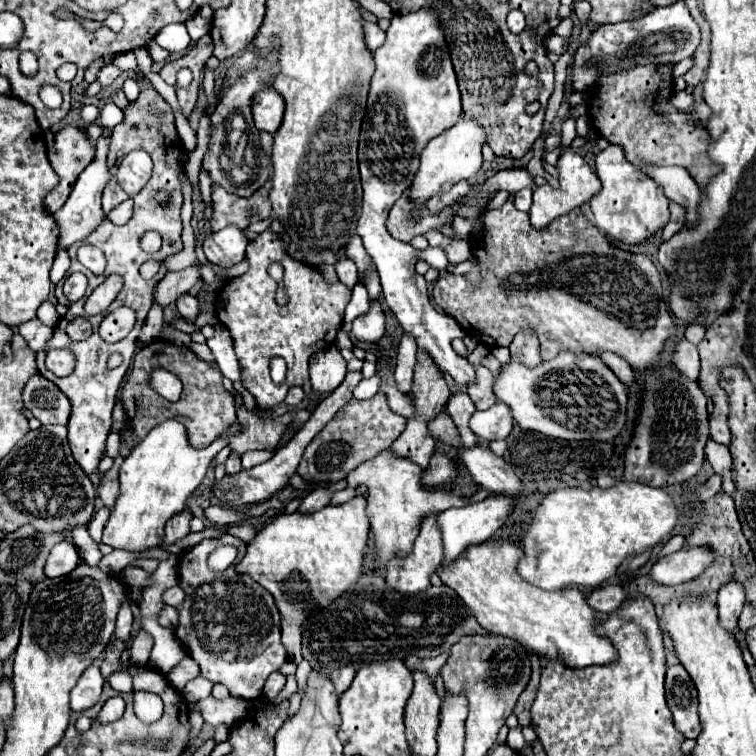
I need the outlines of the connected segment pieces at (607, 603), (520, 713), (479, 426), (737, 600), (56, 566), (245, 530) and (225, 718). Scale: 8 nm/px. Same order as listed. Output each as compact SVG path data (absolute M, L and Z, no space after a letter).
M603 584L589 594L587 602L593 610L609 614L609 612L617 610L625 598L627 598L627 594L619 584Z
M531 654L531 662L533 662L531 680L529 680L529 684L525 686L525 690L523 690L523 694L519 696L517 706L515 706L515 714L517 714L517 718L519 718L519 726L522 727L531 724L531 720L529 720L529 708L531 708L531 704L533 704L533 700L535 700L535 690L537 690L539 674L541 674L541 658Z
M497 402L489 410L475 412L469 420L469 428L475 436L479 436L485 442L507 438L513 428L511 410L505 408L503 402Z
M735 580L725 584L717 596L717 604L719 604L721 626L733 634L739 614L741 614L741 608L745 604L745 588L741 588L741 584L737 584Z
M63 540L61 544L57 544L49 558L47 558L47 564L45 564L45 576L47 578L57 578L57 576L65 576L69 572L73 572L73 568L77 568L77 564L81 562L79 554L77 554L77 548Z
M243 524L243 526L229 526L227 528L227 532L229 534L233 534L233 536L237 536L237 538L241 538L243 542L249 542L251 538L253 538L253 534L255 534L255 528L259 528L261 524L257 524L257 526L253 526L253 524Z
M227 696L223 700L212 697L212 699L203 699L197 704L201 706L201 714L203 714L205 722L213 724L213 726L219 726L219 724L233 726L239 720L243 720L249 712L249 701L233 698L233 696Z

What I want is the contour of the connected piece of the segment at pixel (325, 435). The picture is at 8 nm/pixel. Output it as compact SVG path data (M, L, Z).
M381 392L369 400L351 398L349 404L345 404L345 408L341 408L341 412L337 412L337 416L333 416L333 420L311 440L309 448L305 448L297 474L309 484L329 484L331 480L339 482L361 462L387 450L403 430L405 418L389 412L387 398Z

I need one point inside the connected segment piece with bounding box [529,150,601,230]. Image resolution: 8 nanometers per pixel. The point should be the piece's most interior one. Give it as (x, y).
(578, 183)

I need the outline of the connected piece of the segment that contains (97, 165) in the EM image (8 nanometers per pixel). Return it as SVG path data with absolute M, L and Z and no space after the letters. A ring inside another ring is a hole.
M105 132L103 136L97 138L97 154L95 154L95 160L81 172L81 176L77 178L77 184L67 200L67 204L57 210L53 216L59 224L59 248L69 248L71 244L87 238L95 228L97 224L101 224L101 194L105 190L105 184L111 180L111 174L109 174L109 166L107 166L107 152L109 152L109 144L111 144L111 134Z

